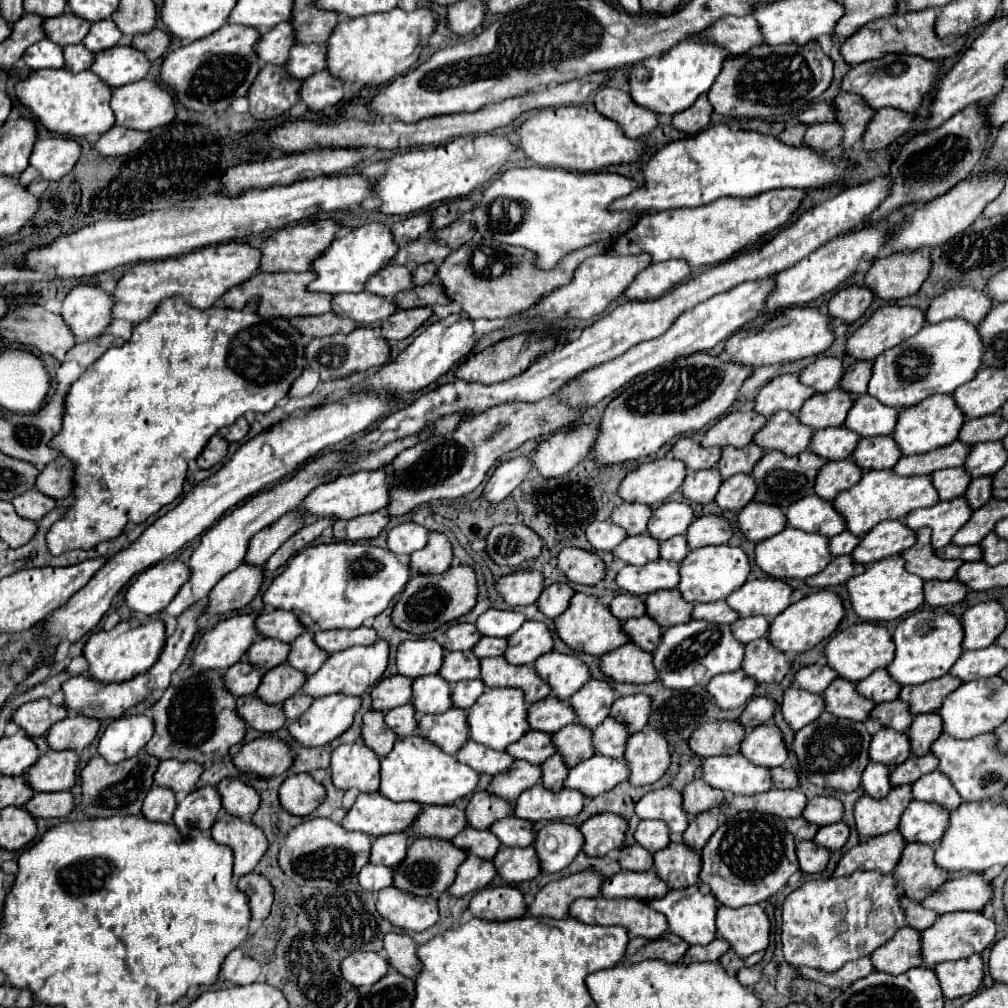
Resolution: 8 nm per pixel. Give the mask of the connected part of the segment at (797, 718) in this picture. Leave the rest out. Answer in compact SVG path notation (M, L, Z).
M790 687L784 693L784 701L782 701L782 715L784 719L790 723L792 729L802 729L804 725L816 721L822 713L824 713L824 697L818 693L808 693L800 687Z

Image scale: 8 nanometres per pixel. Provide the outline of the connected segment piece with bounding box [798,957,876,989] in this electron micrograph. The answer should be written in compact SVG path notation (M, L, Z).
M862 957L858 961L850 961L846 963L844 967L840 967L838 971L834 973L828 973L828 971L822 971L822 969L814 969L814 967L800 967L798 969L802 977L806 979L812 979L812 981L818 981L818 983L824 983L828 987L838 987L838 989L846 989L850 987L854 981L870 975L874 969L870 957Z

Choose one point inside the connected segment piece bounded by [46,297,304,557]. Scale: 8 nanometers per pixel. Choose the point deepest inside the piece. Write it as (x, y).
(134, 419)

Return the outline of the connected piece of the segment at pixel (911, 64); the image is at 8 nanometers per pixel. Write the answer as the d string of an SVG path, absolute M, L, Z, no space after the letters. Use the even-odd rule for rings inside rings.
M884 55L880 59L864 61L852 67L844 75L840 91L860 95L866 101L866 105L872 109L894 107L904 113L914 113L920 107L924 95L930 91L934 75L936 75L936 67L928 59L922 59L918 55Z

